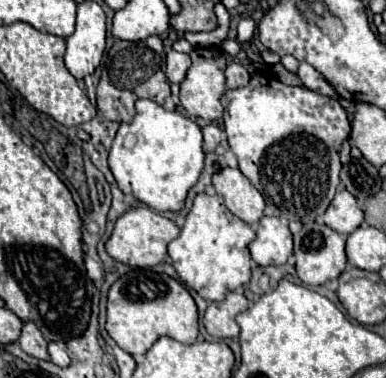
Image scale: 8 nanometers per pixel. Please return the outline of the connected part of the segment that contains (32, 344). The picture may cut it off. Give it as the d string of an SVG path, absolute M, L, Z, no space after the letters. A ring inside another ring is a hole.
M25 321L23 323L21 337L19 337L17 343L19 343L19 347L25 353L29 353L29 355L33 355L37 359L45 359L45 361L49 359L49 355L47 355L47 341L43 339L41 331L37 329L37 325L33 321Z

